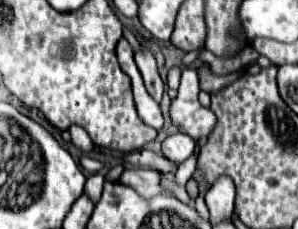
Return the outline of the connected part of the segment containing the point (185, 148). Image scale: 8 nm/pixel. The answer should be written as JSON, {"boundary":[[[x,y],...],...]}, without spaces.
{"boundary":[[[174,133],[162,141],[162,155],[174,163],[182,163],[188,159],[196,149],[196,143],[192,137],[184,133]]]}

